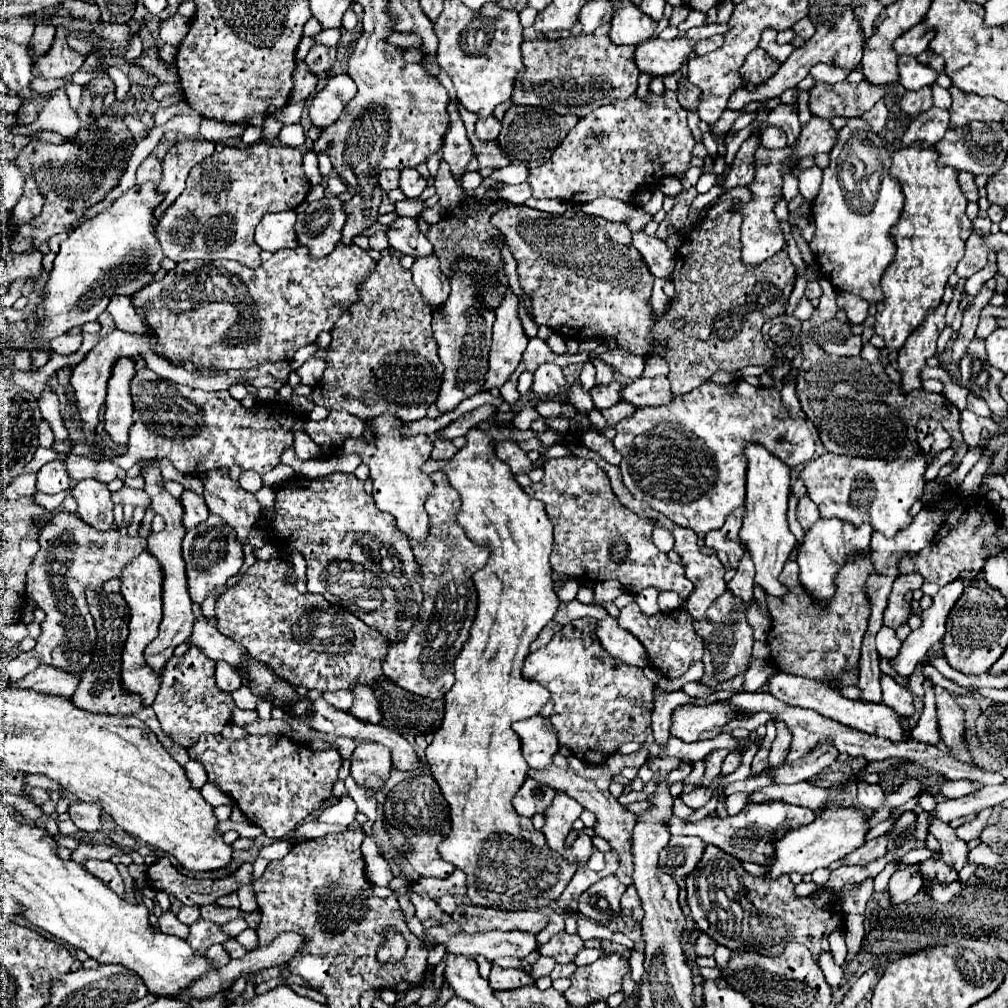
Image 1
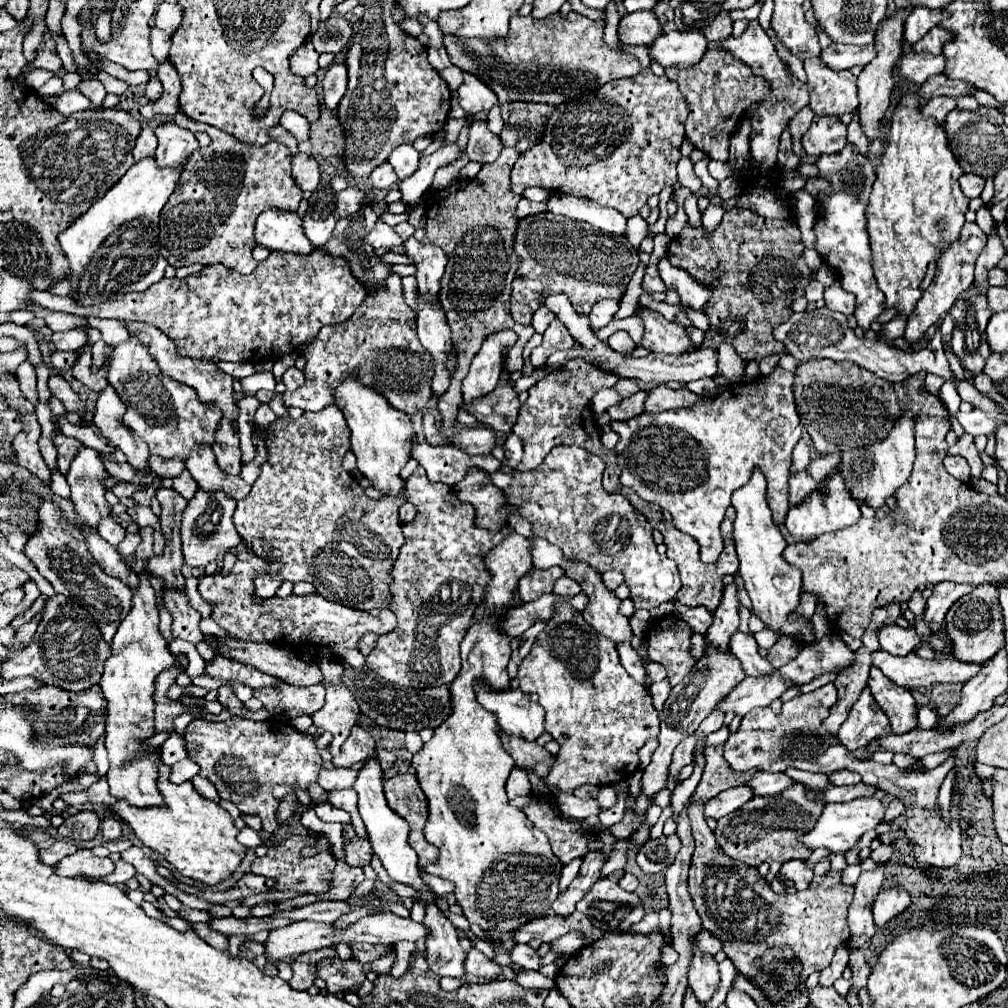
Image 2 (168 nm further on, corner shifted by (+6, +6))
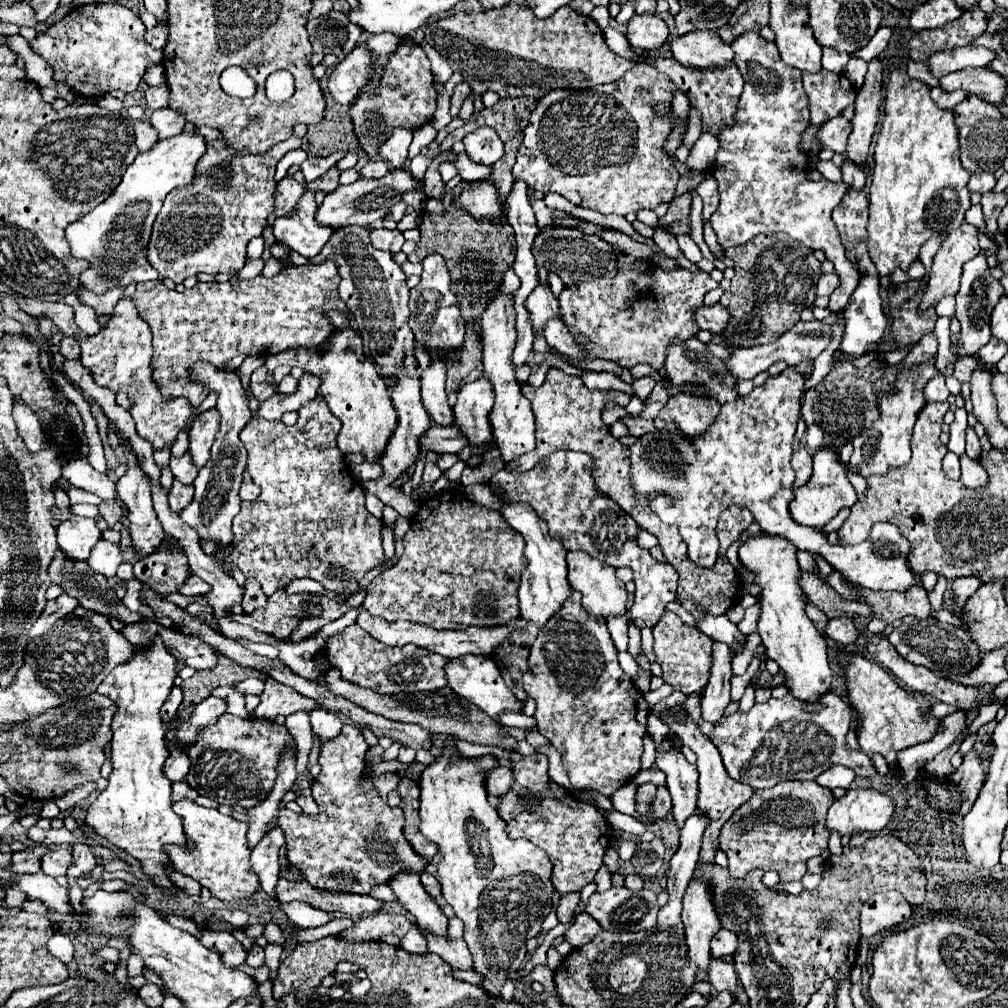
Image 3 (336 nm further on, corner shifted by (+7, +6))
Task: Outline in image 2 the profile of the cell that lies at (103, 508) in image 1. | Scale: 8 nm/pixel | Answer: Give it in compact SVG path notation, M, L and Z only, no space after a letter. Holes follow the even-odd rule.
M105 516L105 520L101 520L97 530L111 546L117 546L125 536L125 528L121 528L121 524L113 516Z

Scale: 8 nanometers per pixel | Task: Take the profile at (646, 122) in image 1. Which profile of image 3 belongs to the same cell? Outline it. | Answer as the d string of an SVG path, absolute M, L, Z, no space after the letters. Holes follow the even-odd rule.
M634 64L622 80L604 86L584 90L556 88L556 92L548 92L548 96L538 100L530 114L528 126L524 128L524 140L518 148L514 176L522 178L532 190L540 190L544 194L556 192L568 202L600 214L626 216L642 208L654 210L662 202L670 204L676 198L676 184L680 176L672 160L664 156L662 146L672 130L672 124L666 116L658 118L656 114L664 114L670 106L674 88L676 86L672 80L656 72L654 66Z

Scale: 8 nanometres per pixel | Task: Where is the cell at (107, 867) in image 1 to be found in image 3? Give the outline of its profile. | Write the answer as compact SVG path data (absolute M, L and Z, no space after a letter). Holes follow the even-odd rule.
M52 848L42 856L42 872L48 876L66 876L66 870L72 862L72 854L66 848Z

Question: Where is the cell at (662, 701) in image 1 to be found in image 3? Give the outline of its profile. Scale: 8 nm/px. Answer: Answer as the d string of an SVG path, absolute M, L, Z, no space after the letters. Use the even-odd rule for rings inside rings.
M628 612L624 616L608 616L606 624L616 648L626 650L628 648Z

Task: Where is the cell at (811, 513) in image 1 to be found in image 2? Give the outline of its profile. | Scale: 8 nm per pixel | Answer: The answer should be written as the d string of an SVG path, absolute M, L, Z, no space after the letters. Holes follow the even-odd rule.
M797 472L789 478L789 504L803 504L817 490L817 482L805 472Z

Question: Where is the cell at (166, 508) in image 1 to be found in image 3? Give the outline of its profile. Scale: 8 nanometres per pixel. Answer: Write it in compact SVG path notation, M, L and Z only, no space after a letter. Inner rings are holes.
M174 480L172 488L170 488L170 496L168 496L170 508L174 512L182 512L192 502L192 496L194 496L192 484L180 484L180 480Z

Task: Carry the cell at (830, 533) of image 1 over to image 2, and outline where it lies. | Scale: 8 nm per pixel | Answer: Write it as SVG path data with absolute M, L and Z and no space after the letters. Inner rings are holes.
M837 470L829 472L827 488L829 488L827 494L821 494L821 492L817 490L817 492L813 492L813 496L809 496L809 498L805 500L805 504L801 504L801 506L791 506L791 508L789 508L787 518L785 518L785 528L787 528L787 532L789 532L795 540L811 542L811 540L815 540L815 538L821 536L821 534L835 532L835 530L841 530L841 528L849 528L849 526L857 524L857 520L861 518L859 504L851 498L849 490L847 490L845 484L843 484L843 478L837 474Z

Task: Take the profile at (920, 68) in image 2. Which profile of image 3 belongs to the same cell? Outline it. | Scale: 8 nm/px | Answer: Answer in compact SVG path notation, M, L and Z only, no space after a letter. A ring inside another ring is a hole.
M964 46L964 48L952 48L944 52L936 52L928 64L932 68L934 76L946 76L948 72L956 72L962 68L984 68L994 60L996 54L992 54L986 46Z

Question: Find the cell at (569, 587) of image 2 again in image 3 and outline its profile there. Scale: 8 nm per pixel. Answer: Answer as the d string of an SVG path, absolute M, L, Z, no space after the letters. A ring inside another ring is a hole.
M580 592L564 602L562 610L548 620L532 644L528 658L528 674L524 674L524 690L536 702L536 726L538 732L562 754L562 762L568 770L568 778L574 788L592 788L610 798L620 786L630 782L642 768L640 756L642 736L646 732L648 704L644 696L634 688L632 678L624 674L616 660L616 646L610 638L604 620L596 620L582 608Z

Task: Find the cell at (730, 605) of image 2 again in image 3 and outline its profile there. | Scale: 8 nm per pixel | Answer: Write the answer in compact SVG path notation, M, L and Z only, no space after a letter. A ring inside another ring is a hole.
M714 642L712 646L712 654L714 654L714 664L712 664L712 674L710 680L704 688L704 698L702 698L702 718L706 722L716 724L728 702L730 702L730 678L732 678L732 670L730 670L730 648L724 642Z

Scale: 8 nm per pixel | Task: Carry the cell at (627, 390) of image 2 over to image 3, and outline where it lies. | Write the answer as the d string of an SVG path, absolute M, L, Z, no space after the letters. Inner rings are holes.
M644 376L644 378L634 380L632 388L634 388L634 394L636 394L640 400L644 400L644 398L648 398L648 396L650 396L650 392L652 392L654 384L656 384L656 380L654 380L652 376Z

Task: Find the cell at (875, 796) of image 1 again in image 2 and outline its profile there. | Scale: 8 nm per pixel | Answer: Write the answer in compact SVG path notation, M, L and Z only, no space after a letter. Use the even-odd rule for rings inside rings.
M839 770L839 772L833 772L829 774L829 780L837 786L843 786L843 784L859 784L861 782L861 776L857 776L857 772L849 772L849 770Z

